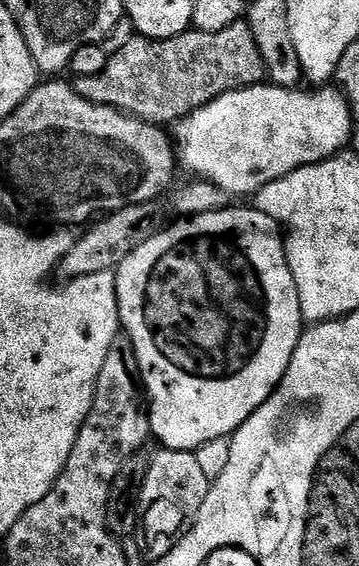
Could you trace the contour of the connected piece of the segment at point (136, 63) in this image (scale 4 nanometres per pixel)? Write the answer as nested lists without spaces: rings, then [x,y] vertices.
[[[236,22],[224,28],[218,27],[210,32],[188,30],[164,40],[154,40],[138,34],[132,37],[132,40],[125,41],[116,52],[112,51],[108,55],[105,70],[93,74],[93,78],[74,77],[73,87],[81,98],[94,104],[115,108],[118,112],[135,116],[150,124],[174,126],[190,112],[221,98],[223,92],[252,88],[255,84],[264,83],[267,74],[261,50],[257,50],[257,42],[253,42],[253,30],[249,30],[245,22]]]

